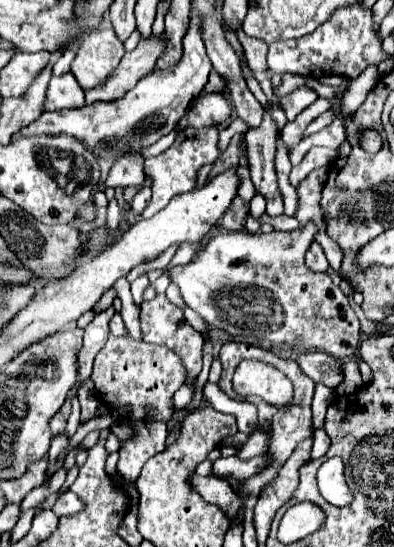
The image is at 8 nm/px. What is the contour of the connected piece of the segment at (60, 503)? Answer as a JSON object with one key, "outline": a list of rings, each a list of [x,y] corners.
{"outline":[[[68,492],[68,494],[62,494],[62,496],[56,500],[52,512],[54,512],[56,516],[70,516],[83,510],[83,508],[84,503],[78,499],[78,496],[76,496],[74,492]]]}

